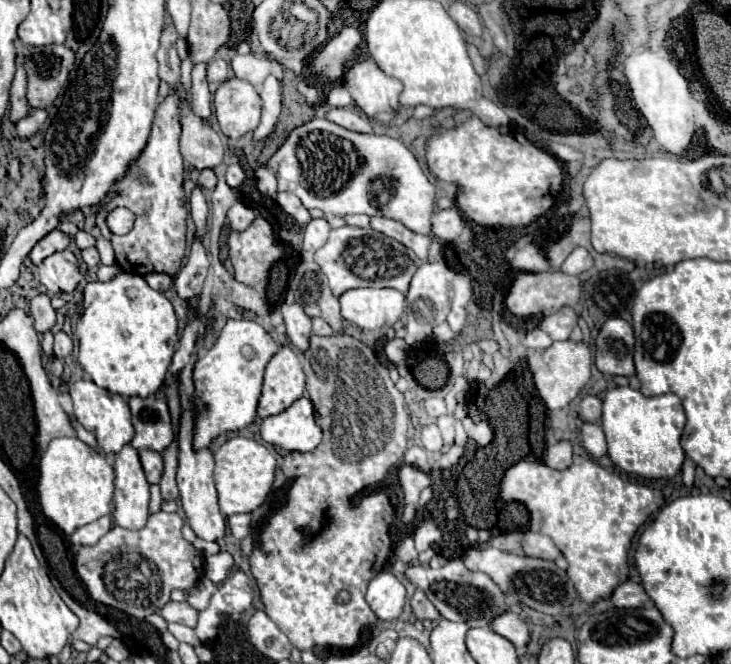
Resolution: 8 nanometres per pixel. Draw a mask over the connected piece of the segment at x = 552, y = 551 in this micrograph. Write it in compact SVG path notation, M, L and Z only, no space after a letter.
M526 530L522 546L524 546L526 556L534 556L542 560L556 560L560 556L560 550L556 548L556 544L548 536L538 534L538 532Z

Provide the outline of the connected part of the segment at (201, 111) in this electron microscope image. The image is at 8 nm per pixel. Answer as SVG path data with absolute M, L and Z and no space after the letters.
M196 64L192 70L192 108L198 118L210 120L212 116L212 94L206 80L206 64Z

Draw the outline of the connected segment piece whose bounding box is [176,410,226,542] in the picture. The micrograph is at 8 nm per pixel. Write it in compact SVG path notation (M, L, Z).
M184 410L182 418L180 418L180 430L178 430L180 456L178 456L178 474L176 474L180 500L182 500L186 520L190 524L190 528L194 530L194 534L202 540L218 542L220 538L224 538L226 522L224 522L224 516L218 510L218 494L216 494L216 486L214 486L214 480L212 480L214 458L212 458L208 448L200 450L200 452L192 450L192 428L194 428L194 412Z

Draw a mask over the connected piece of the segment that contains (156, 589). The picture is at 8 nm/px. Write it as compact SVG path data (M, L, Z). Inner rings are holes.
M156 512L140 530L114 526L94 546L74 546L76 572L86 584L90 596L106 606L130 616L144 618L158 612L174 588L186 590L202 576L202 554L182 536L184 518L178 514Z

